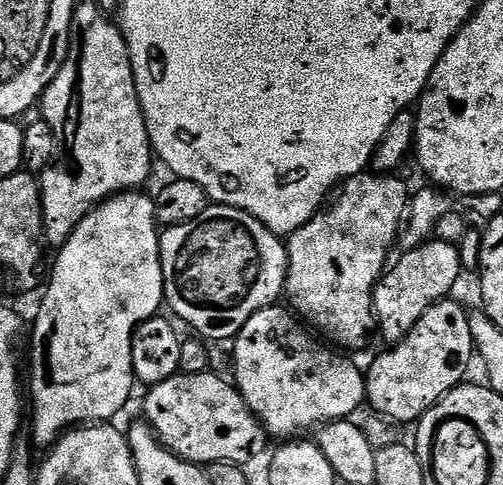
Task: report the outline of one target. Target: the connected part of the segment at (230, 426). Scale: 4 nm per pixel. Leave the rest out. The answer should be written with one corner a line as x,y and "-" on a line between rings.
207,370
200,374
182,372
168,378
164,382
153,385
146,396
145,423
149,424
158,436
159,442
169,452
174,452
190,464
209,466
212,464
241,464
249,465
266,448
268,433
262,423
252,414
252,410
244,402
237,387
229,379
217,376
214,370

